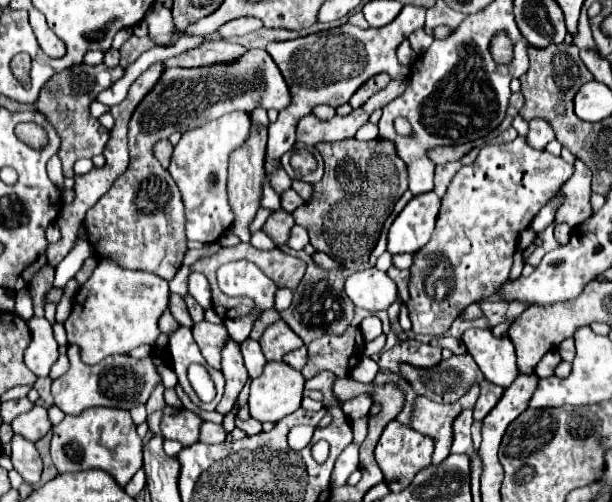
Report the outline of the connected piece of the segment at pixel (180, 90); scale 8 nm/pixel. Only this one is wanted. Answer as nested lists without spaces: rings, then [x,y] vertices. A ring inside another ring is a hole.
[[[248,50],[248,56],[244,56],[244,60],[236,60],[236,64],[230,64],[228,68],[224,68],[224,64],[218,64],[216,68],[168,68],[160,78],[160,82],[156,84],[156,88],[140,102],[130,120],[128,128],[130,166],[126,174],[120,174],[112,184],[112,188],[86,212],[86,230],[88,240],[94,246],[94,254],[114,256],[120,260],[120,264],[124,264],[124,268],[146,268],[166,280],[172,280],[178,268],[182,266],[182,260],[188,250],[184,236],[184,204],[176,182],[156,160],[152,152],[154,144],[162,138],[168,138],[172,132],[198,128],[228,112],[236,110],[252,112],[254,108],[284,110],[290,106],[290,100],[292,100],[290,88],[266,50]]]

